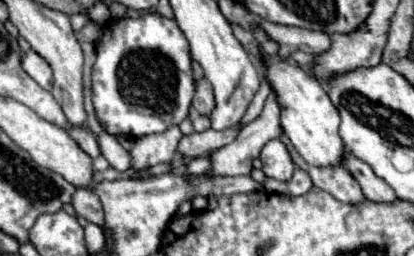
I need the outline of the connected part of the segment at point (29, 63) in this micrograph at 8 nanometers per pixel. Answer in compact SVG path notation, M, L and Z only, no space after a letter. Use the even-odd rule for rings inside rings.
M28 51L28 53L24 55L24 71L26 71L42 89L46 89L46 91L52 89L52 83L54 83L54 79L52 79L52 69L50 69L50 65L48 65L36 51Z

